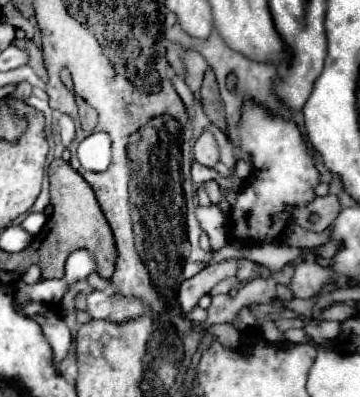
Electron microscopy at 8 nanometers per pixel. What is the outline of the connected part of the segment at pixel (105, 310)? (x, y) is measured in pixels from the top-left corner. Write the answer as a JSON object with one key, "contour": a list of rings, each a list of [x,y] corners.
{"contour":[[[94,290],[86,296],[86,312],[92,318],[126,322],[134,316],[140,316],[144,310],[146,310],[146,304],[138,302],[136,298],[110,296],[108,292],[98,292],[98,290]]]}

